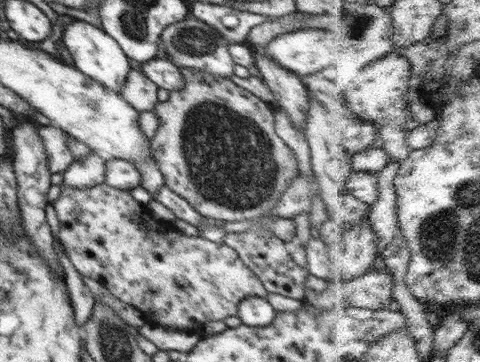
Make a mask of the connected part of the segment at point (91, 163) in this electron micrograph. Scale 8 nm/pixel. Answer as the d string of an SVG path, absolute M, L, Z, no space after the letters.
M95 151L76 158L63 172L64 185L76 189L87 189L104 181L106 161Z

